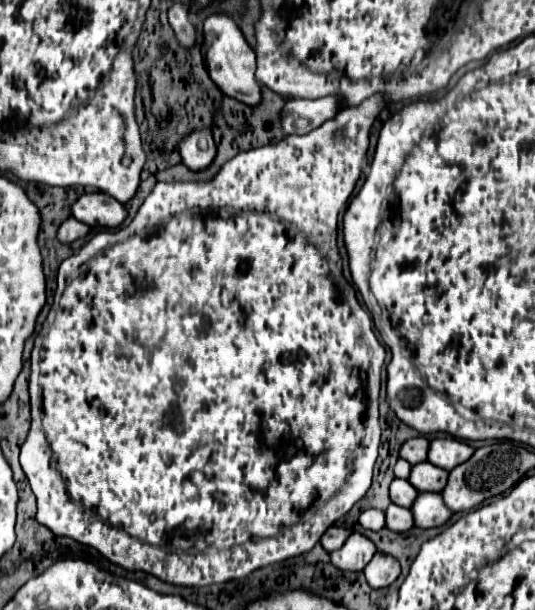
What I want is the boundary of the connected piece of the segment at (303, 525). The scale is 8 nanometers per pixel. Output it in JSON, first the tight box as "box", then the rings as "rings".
{"box":[20,94,386,586],"rings":[[[376,94],[368,100],[364,100],[358,106],[342,108],[338,116],[332,120],[324,122],[320,128],[304,134],[304,136],[288,136],[276,144],[252,148],[248,152],[240,152],[232,160],[228,160],[220,172],[210,178],[210,180],[200,180],[200,182],[156,182],[152,192],[146,196],[142,206],[138,208],[136,216],[126,228],[120,228],[118,232],[98,232],[86,244],[82,244],[80,252],[72,254],[60,264],[58,270],[58,284],[64,284],[62,294],[58,298],[58,310],[54,324],[42,338],[42,346],[38,352],[38,374],[30,374],[30,408],[32,408],[32,428],[30,434],[20,450],[20,464],[22,470],[30,482],[30,488],[38,500],[38,512],[36,520],[44,526],[48,526],[54,534],[58,536],[68,536],[80,544],[96,548],[102,556],[106,556],[112,564],[118,564],[126,570],[142,570],[148,572],[164,582],[176,584],[176,586],[210,586],[210,584],[222,584],[230,580],[240,580],[246,578],[250,572],[282,562],[286,558],[300,556],[304,552],[310,552],[314,544],[320,540],[320,536],[344,514],[350,512],[350,508],[368,492],[370,480],[372,480],[373,469],[378,458],[381,446],[382,430],[380,427],[380,414],[378,414],[378,394],[380,394],[380,374],[385,365],[386,349],[374,336],[374,324],[369,312],[366,312],[358,298],[354,288],[346,282],[342,274],[342,256],[338,252],[338,214],[342,206],[346,206],[360,174],[362,174],[362,164],[366,162],[366,152],[368,152],[368,132],[380,110],[384,108],[382,96]]]}

